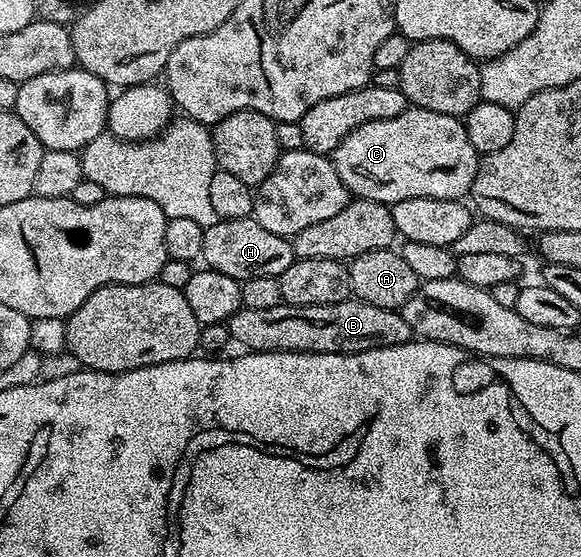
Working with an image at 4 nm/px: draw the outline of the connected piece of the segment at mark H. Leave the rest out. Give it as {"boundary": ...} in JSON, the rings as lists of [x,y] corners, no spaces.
{"boundary":[[[254,216],[242,217],[241,219],[221,219],[217,223],[206,226],[203,231],[203,256],[202,264],[213,271],[221,271],[221,275],[229,275],[240,283],[258,277],[279,278],[297,260],[294,244],[288,238],[281,235],[273,235],[261,223],[255,221]]]}

